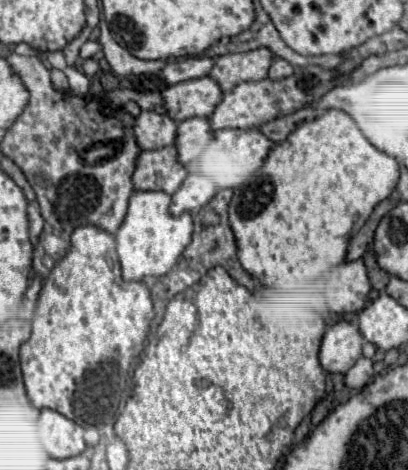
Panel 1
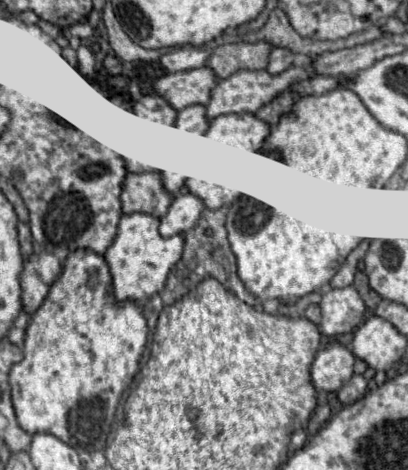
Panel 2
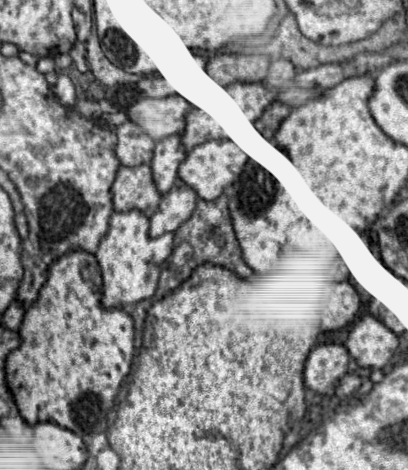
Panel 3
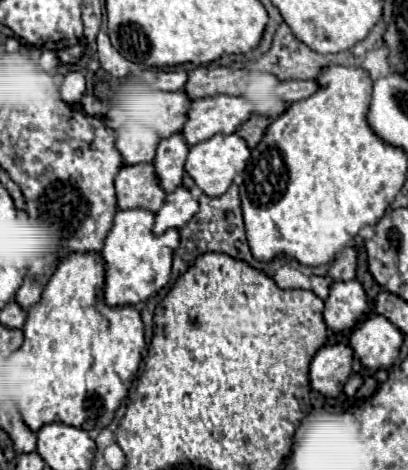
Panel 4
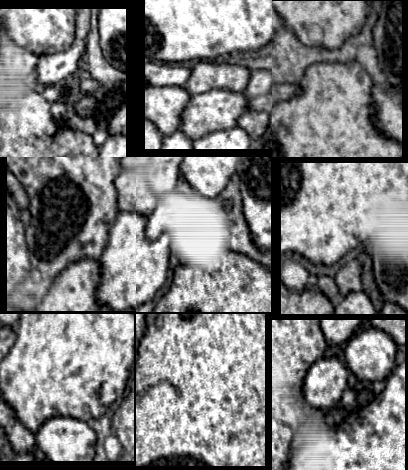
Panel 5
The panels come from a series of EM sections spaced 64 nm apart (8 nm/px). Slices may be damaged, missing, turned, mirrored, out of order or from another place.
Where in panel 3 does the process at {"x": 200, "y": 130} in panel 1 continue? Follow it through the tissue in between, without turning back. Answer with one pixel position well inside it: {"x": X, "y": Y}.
{"x": 167, "y": 155}

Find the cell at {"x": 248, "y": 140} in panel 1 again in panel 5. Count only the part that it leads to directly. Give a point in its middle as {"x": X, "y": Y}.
{"x": 207, "y": 165}

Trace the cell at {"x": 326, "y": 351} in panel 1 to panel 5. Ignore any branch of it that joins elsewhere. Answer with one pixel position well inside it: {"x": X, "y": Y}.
{"x": 325, "y": 383}

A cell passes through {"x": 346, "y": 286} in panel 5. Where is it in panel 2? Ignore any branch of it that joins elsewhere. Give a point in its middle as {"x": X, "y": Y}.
{"x": 345, "y": 278}

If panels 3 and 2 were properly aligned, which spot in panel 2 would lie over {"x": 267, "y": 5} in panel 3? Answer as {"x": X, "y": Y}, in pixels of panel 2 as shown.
{"x": 262, "y": 0}

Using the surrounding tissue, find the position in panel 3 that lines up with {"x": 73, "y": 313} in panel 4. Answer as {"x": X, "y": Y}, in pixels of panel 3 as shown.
{"x": 65, "y": 320}

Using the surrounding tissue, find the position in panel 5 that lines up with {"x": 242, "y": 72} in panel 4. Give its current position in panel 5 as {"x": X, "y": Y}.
{"x": 250, "y": 64}

